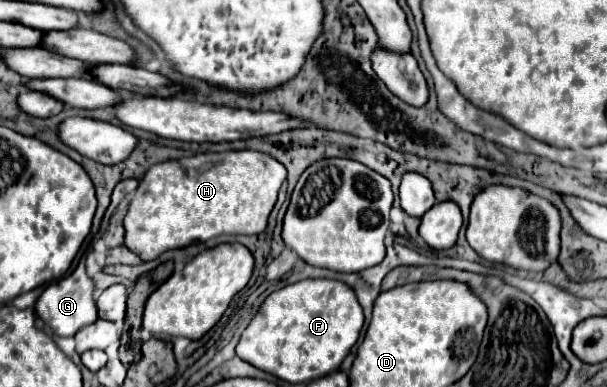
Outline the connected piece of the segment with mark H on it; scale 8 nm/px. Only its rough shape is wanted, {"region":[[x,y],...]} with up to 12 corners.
{"region":[[253,150],[155,164],[125,216],[149,262],[261,234],[285,178]]}

